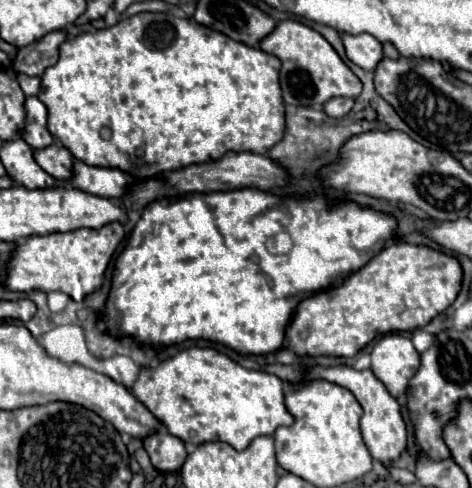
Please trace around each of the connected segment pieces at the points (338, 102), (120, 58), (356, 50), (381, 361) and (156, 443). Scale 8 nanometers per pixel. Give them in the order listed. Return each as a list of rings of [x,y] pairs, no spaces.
[[[330,98],[326,104],[324,104],[324,112],[332,118],[342,118],[344,114],[350,112],[350,108],[354,106],[354,100],[352,98]]]
[[[144,12],[144,14],[136,14],[128,20],[122,20],[110,28],[98,30],[96,34],[80,34],[72,40],[66,40],[60,46],[60,60],[42,74],[42,90],[40,90],[38,98],[48,108],[50,134],[54,138],[58,138],[72,152],[74,158],[78,158],[90,166],[120,168],[122,172],[128,172],[134,178],[150,178],[150,176],[178,170],[178,168],[184,168],[190,164],[214,162],[214,160],[222,158],[228,150],[266,154],[276,142],[280,142],[284,136],[284,130],[286,130],[284,100],[282,100],[282,90],[280,90],[280,82],[278,82],[280,66],[282,66],[280,58],[276,58],[274,54],[268,54],[258,48],[236,42],[236,40],[224,36],[222,32],[216,32],[198,22],[166,16],[162,12]]]
[[[340,32],[342,44],[346,48],[346,56],[358,64],[364,70],[374,70],[378,60],[382,58],[382,46],[372,34],[360,34],[360,36],[348,36],[346,32]]]
[[[400,334],[382,336],[372,348],[372,372],[384,382],[388,392],[398,398],[406,394],[408,384],[420,368],[420,354],[410,338]]]
[[[164,430],[148,434],[142,442],[152,460],[152,466],[160,472],[178,472],[188,456],[184,442]]]

